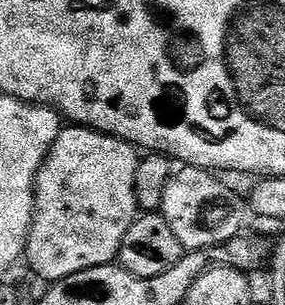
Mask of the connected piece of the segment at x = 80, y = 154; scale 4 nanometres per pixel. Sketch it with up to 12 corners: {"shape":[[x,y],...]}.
{"shape":[[63,126],[24,256],[49,285],[118,259],[134,144]]}

